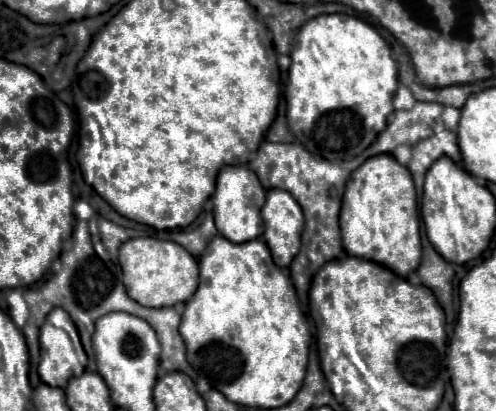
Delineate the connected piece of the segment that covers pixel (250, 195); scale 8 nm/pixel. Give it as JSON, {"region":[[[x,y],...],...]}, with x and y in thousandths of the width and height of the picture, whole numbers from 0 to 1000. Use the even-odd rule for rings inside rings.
{"region":[[[452,404],[440,423],[431,491],[431,535],[440,564],[468,589],[500,589],[528,574],[528,526],[524,511],[536,487],[536,462],[528,457],[520,428],[500,404]]]}

